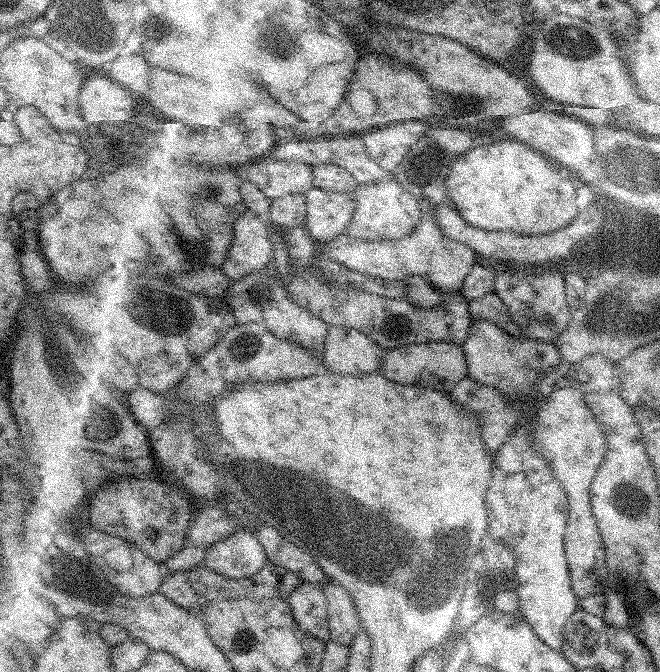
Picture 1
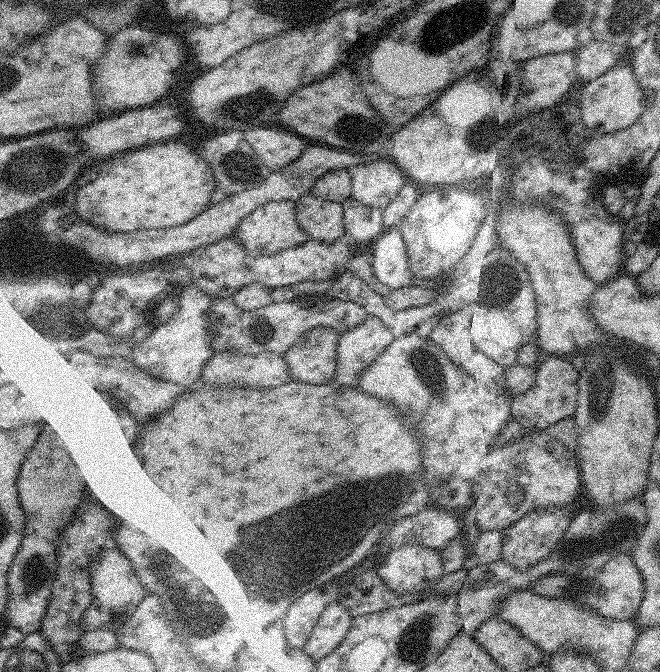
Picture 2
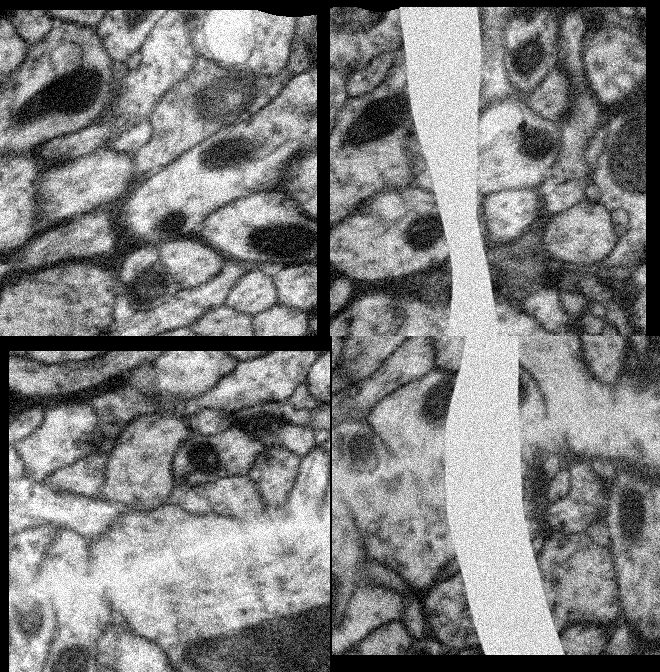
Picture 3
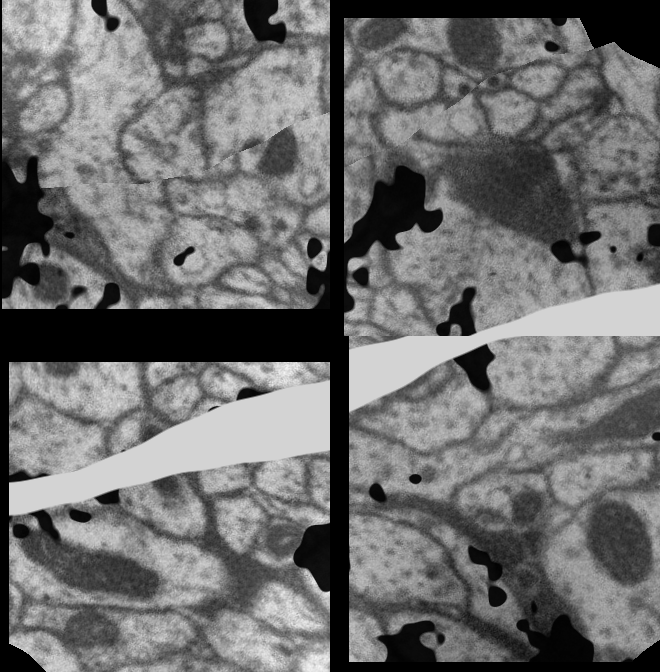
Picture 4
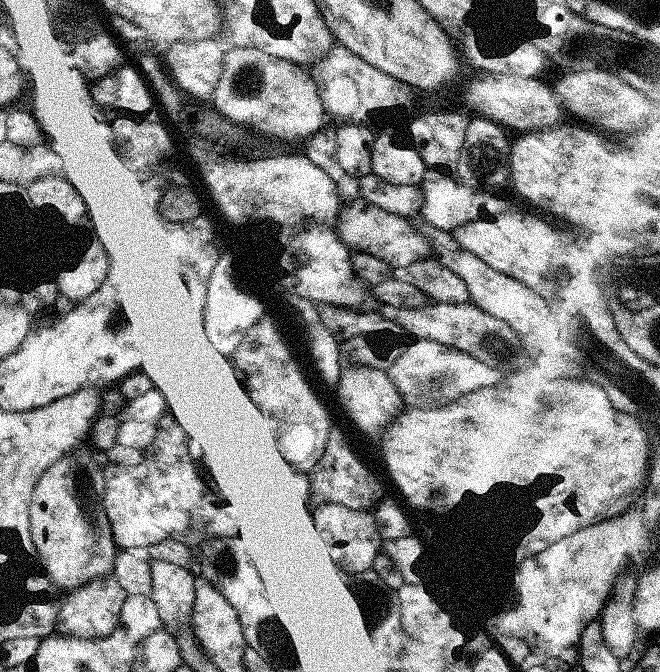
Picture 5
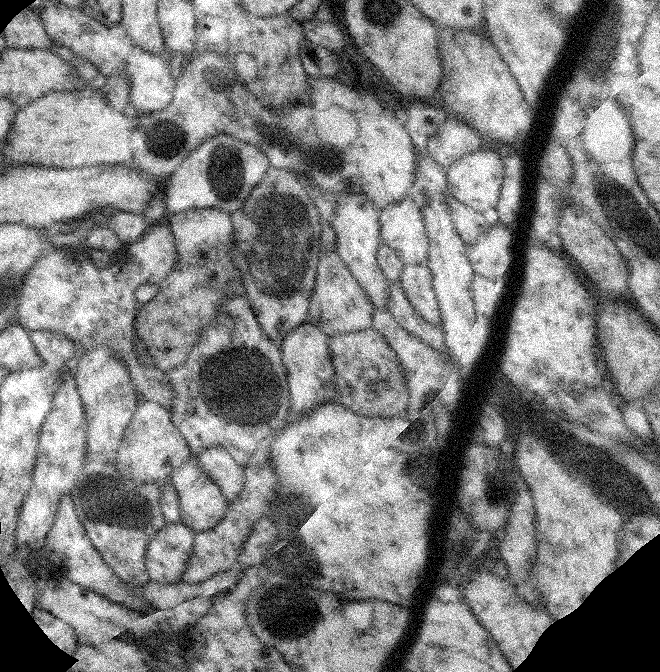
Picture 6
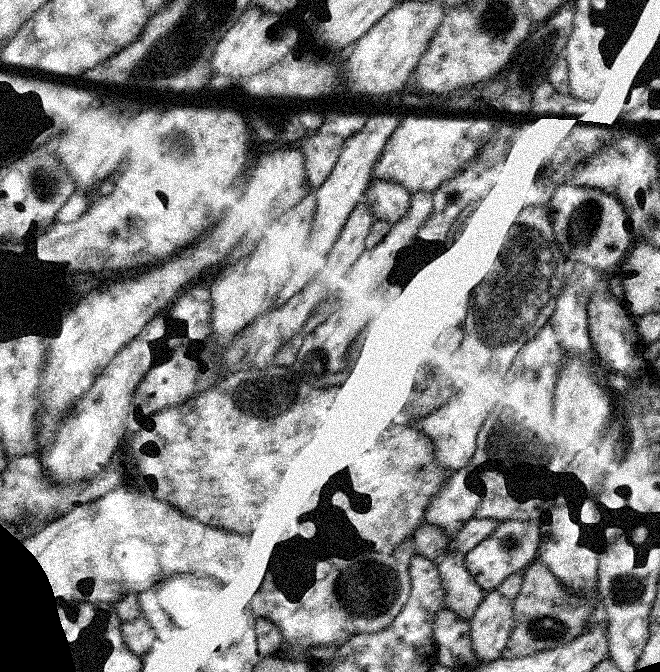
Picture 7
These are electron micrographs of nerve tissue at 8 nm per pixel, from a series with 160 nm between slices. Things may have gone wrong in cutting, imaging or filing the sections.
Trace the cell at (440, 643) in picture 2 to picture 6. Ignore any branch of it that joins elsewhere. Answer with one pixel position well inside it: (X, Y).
(120, 517)

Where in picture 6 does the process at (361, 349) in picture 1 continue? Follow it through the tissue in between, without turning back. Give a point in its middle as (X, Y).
(338, 304)

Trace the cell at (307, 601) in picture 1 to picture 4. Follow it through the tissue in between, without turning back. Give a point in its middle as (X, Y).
(538, 79)

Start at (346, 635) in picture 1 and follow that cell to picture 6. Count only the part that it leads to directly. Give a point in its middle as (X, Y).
(202, 503)

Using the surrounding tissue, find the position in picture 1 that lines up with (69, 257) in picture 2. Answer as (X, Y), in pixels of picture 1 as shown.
(586, 253)

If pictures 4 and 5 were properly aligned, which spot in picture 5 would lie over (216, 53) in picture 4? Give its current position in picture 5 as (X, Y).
(161, 426)

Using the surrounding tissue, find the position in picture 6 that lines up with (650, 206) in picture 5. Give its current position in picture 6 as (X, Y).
(593, 375)

